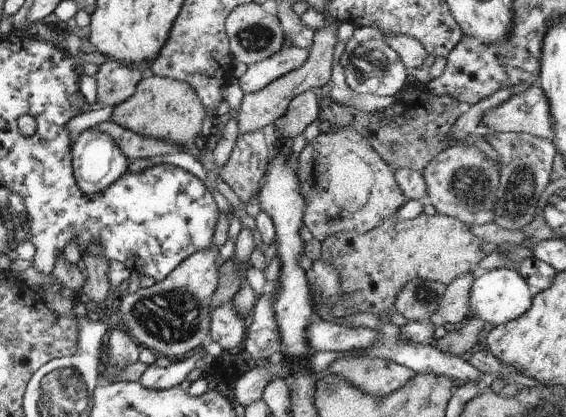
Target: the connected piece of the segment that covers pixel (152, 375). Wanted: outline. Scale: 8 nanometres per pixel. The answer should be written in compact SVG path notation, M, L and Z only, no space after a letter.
M194 357L185 359L185 361L177 359L167 368L157 367L153 364L147 367L145 373L141 375L139 383L146 389L167 390L186 381L189 373L198 365L199 362Z

